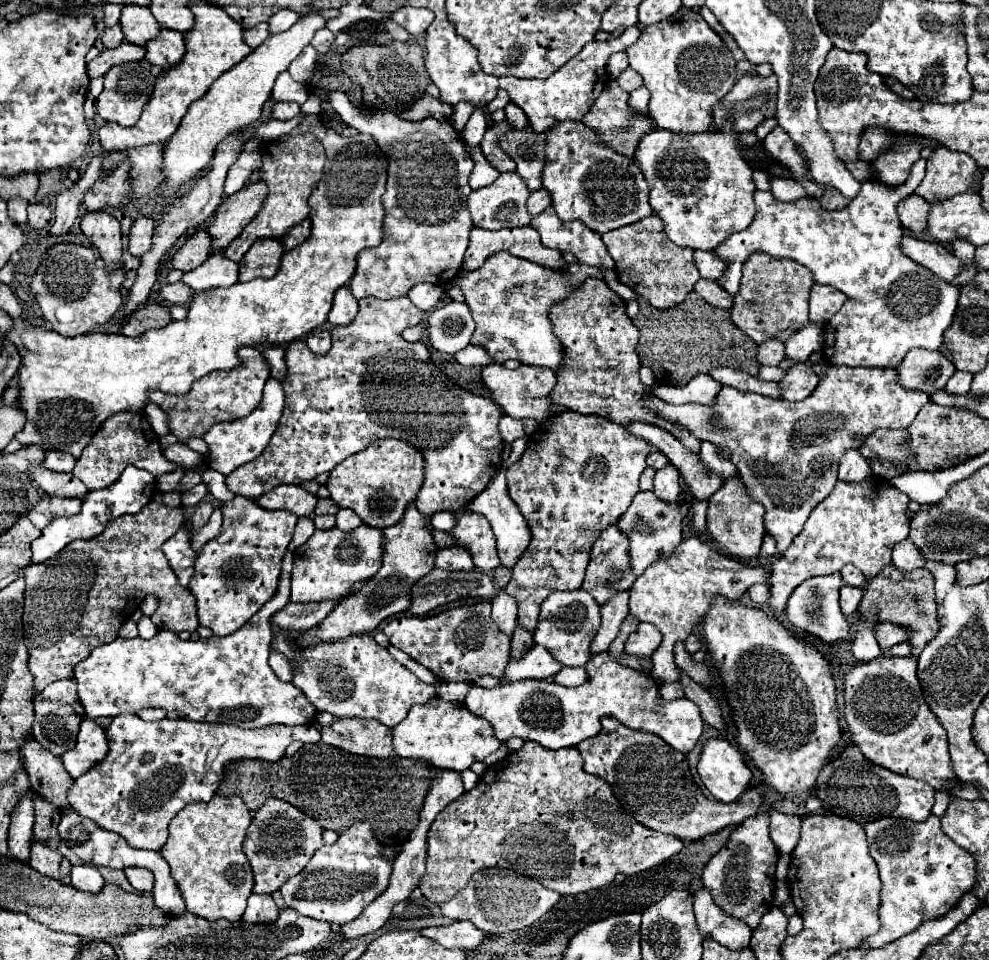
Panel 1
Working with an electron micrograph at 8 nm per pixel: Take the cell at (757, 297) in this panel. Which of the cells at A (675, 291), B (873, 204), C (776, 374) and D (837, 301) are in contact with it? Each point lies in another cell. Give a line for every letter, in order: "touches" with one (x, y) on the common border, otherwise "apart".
A: apart
B: touches (776, 259)
C: apart
D: touches (808, 300)

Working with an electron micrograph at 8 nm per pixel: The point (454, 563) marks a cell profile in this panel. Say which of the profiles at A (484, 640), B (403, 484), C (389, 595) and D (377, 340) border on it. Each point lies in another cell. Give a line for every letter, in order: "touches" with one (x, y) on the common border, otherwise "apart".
A: apart
B: apart
C: touches (434, 557)
D: touches (464, 551)

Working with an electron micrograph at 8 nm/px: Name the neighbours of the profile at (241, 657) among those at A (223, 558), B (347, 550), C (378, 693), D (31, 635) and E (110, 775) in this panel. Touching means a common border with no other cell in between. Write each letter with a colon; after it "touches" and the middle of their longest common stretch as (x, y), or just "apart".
A: touches (262, 606)
B: touches (290, 576)
C: touches (304, 695)
D: touches (90, 652)
E: touches (244, 728)

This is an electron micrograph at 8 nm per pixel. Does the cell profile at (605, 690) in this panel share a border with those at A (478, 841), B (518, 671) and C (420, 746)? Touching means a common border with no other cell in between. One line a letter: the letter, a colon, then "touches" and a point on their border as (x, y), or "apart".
A: touches (549, 748)
B: touches (512, 680)
C: touches (484, 719)

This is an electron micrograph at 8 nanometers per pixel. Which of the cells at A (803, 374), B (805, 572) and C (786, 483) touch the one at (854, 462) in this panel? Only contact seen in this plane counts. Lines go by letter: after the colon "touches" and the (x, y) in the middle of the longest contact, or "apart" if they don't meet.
A: apart
B: touches (855, 483)
C: touches (839, 461)

